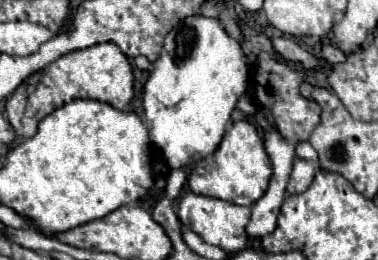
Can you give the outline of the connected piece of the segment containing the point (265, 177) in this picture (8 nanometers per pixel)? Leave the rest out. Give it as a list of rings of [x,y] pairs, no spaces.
[[[234,121],[232,127],[226,131],[216,153],[196,163],[188,179],[188,185],[198,195],[208,195],[250,207],[264,195],[270,177],[272,177],[272,163],[268,153],[264,151],[264,141],[258,129],[248,121]]]

